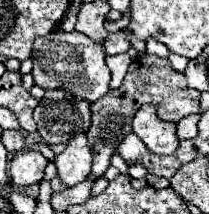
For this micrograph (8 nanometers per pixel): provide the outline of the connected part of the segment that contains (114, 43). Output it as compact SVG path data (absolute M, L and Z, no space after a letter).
M114 32L106 36L106 42L104 42L106 54L120 54L120 52L126 52L128 48L130 48L130 42L122 32Z

